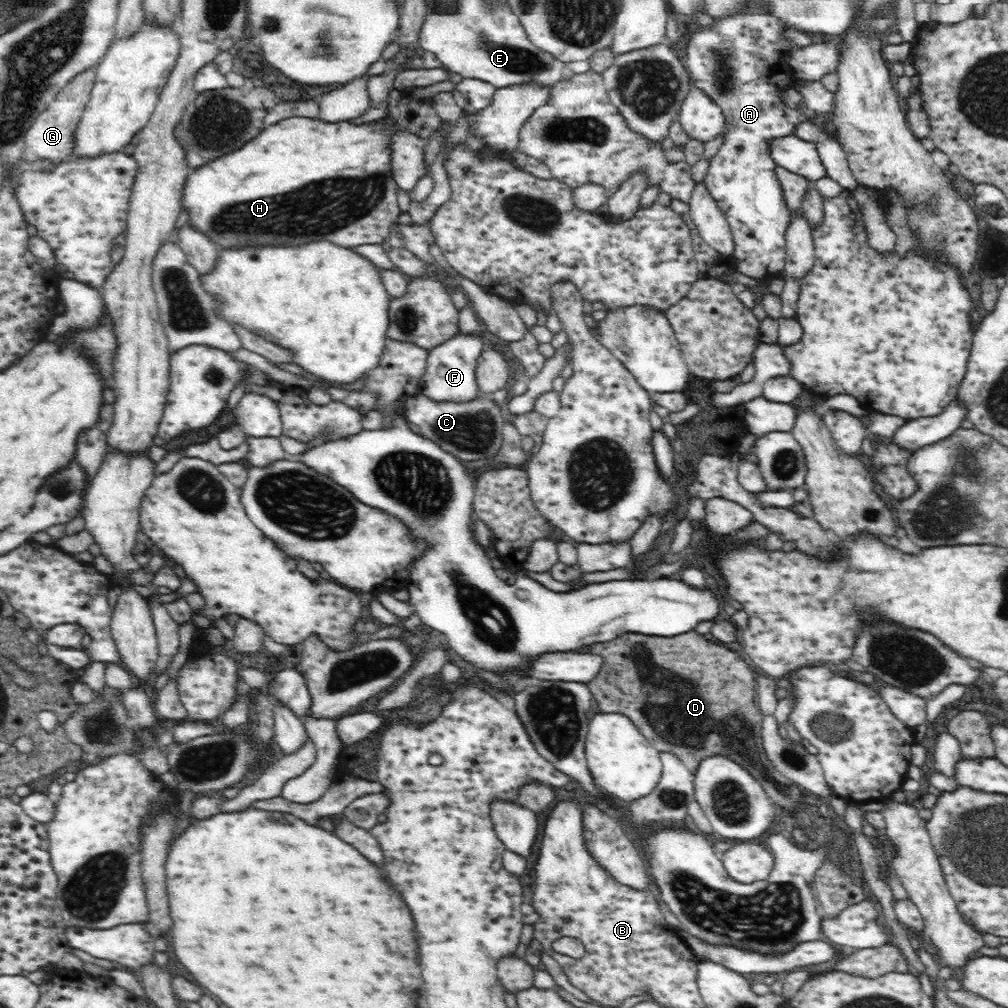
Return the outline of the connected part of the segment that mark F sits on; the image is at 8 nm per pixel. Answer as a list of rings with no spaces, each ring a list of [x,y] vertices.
[[[459,333],[454,338],[444,341],[429,351],[426,374],[420,384],[425,396],[435,402],[468,402],[481,394],[478,389],[476,367],[478,358],[484,352],[484,338],[476,334]]]

